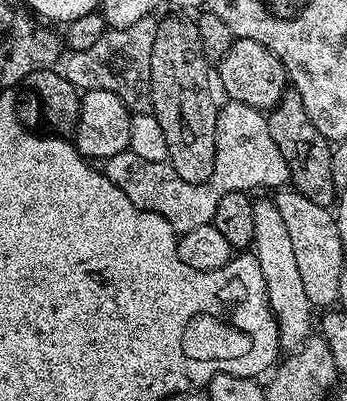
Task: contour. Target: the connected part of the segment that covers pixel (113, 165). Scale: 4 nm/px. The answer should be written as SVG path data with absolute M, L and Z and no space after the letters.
M226 100L224 104L220 106L217 119L217 154L209 181L204 181L202 185L192 185L179 179L173 166L165 161L148 162L130 151L104 162L105 177L111 179L111 183L115 183L115 187L119 187L119 191L123 191L123 195L135 203L135 207L163 215L163 219L167 219L167 223L171 223L179 235L210 224L215 207L225 193L243 193L253 189L277 191L288 186L287 159L283 159L283 151L279 151L275 139L271 139L268 116L255 107L247 107L247 103Z

